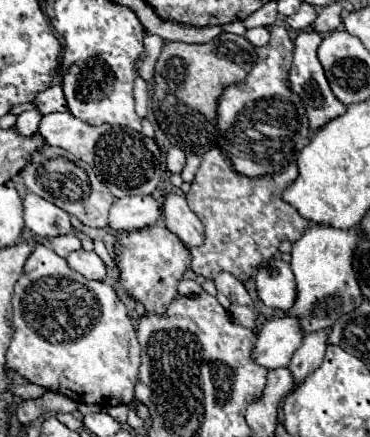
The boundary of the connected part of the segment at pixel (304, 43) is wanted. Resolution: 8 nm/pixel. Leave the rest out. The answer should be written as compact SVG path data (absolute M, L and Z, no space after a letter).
M313 30L309 32L301 32L297 38L295 38L295 54L293 54L293 66L289 70L289 84L291 84L291 90L301 98L303 102L303 108L305 108L305 114L309 118L309 128L311 132L319 130L321 126L325 126L327 122L331 122L333 118L345 114L347 106L343 106L343 102L339 102L335 98L335 94L331 92L329 88L329 82L325 78L325 72L323 72L323 66L317 58L317 48L321 44L321 36L315 34Z

